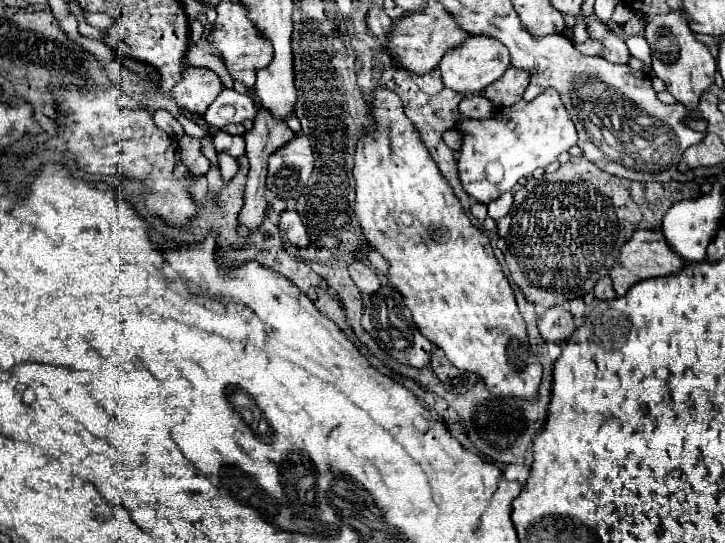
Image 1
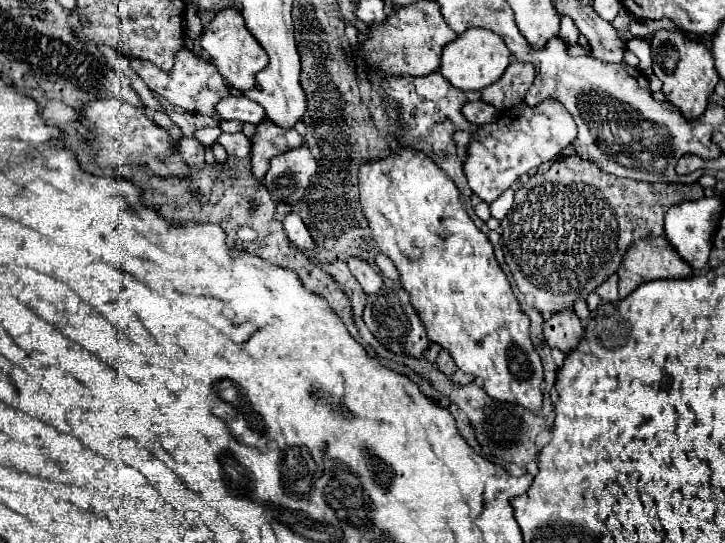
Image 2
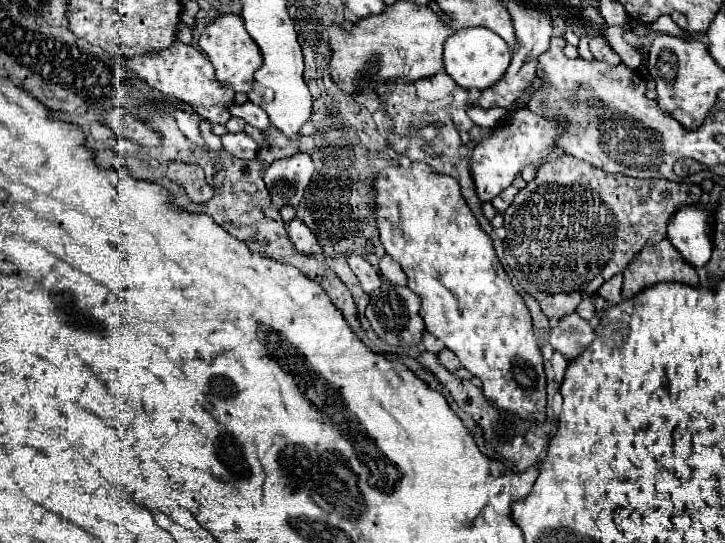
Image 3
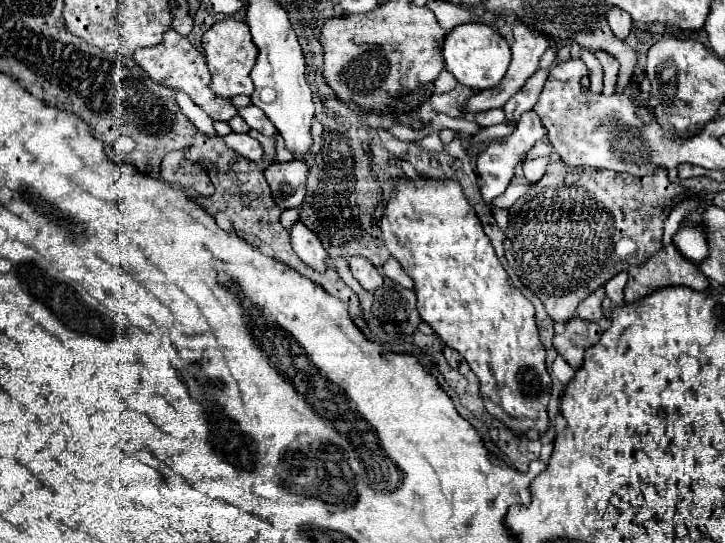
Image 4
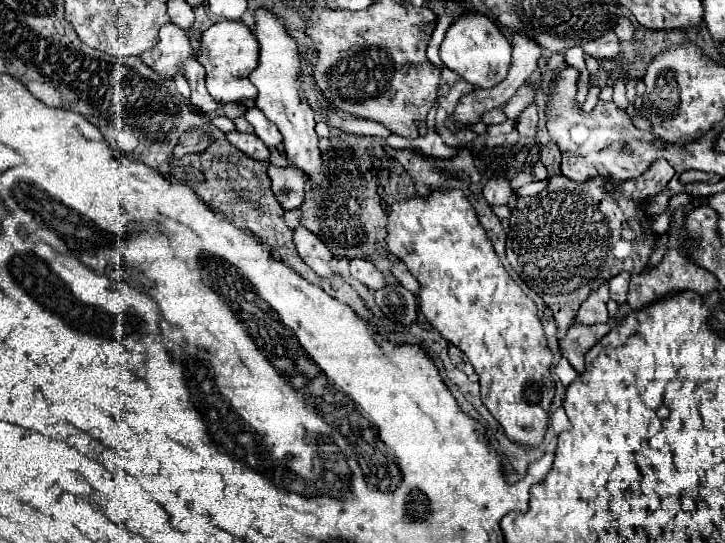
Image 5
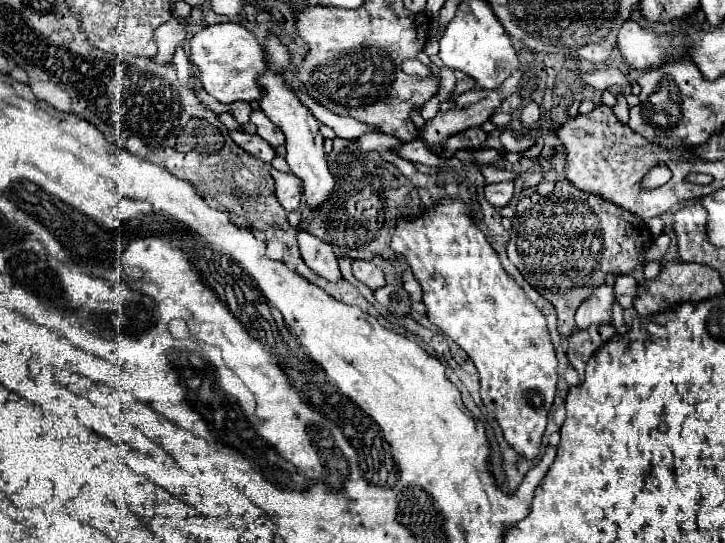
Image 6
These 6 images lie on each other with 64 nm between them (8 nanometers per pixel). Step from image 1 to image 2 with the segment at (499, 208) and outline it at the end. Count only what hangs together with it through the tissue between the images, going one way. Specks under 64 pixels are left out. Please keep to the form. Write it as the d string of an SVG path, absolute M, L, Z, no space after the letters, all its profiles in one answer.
M508 188L508 190L504 190L492 204L490 204L490 210L492 210L492 216L494 218L498 218L498 220L502 220L504 216L506 216L506 212L510 210L510 206L512 206L512 202L514 202L514 190L512 188Z

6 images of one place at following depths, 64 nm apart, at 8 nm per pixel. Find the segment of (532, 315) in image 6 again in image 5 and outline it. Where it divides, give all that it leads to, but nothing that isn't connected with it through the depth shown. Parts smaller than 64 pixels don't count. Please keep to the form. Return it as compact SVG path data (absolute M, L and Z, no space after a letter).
M440 190L432 192L428 198L396 202L388 214L386 228L390 252L396 254L408 266L410 274L420 282L418 300L426 320L450 344L468 356L476 374L480 376L480 394L488 412L502 424L512 442L526 448L540 448L556 386L552 378L552 350L536 314L536 304L522 292L522 288L500 264L472 204L466 200L462 190Z

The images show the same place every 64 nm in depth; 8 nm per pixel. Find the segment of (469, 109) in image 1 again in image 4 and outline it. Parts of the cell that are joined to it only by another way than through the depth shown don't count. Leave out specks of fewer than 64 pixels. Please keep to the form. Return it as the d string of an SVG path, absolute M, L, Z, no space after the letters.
M488 110L488 112L480 112L478 116L474 116L474 120L478 124L482 124L482 128L486 128L486 126L492 126L492 124L506 122L506 116L504 116L502 110Z

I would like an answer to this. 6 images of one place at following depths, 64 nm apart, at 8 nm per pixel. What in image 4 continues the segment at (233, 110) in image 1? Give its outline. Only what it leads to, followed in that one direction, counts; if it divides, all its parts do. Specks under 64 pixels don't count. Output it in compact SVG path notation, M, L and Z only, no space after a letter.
M248 106L248 108L240 108L238 114L246 120L246 124L258 132L262 132L268 138L274 138L278 134L278 130L274 130L274 124L262 114L262 110L258 110L256 106Z

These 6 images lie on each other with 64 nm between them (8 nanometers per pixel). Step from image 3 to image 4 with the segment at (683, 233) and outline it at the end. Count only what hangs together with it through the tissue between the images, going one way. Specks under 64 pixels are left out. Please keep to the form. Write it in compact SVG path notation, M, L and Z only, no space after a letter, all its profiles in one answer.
M696 224L682 226L674 236L674 244L690 262L696 264L700 264L708 254L708 242Z

